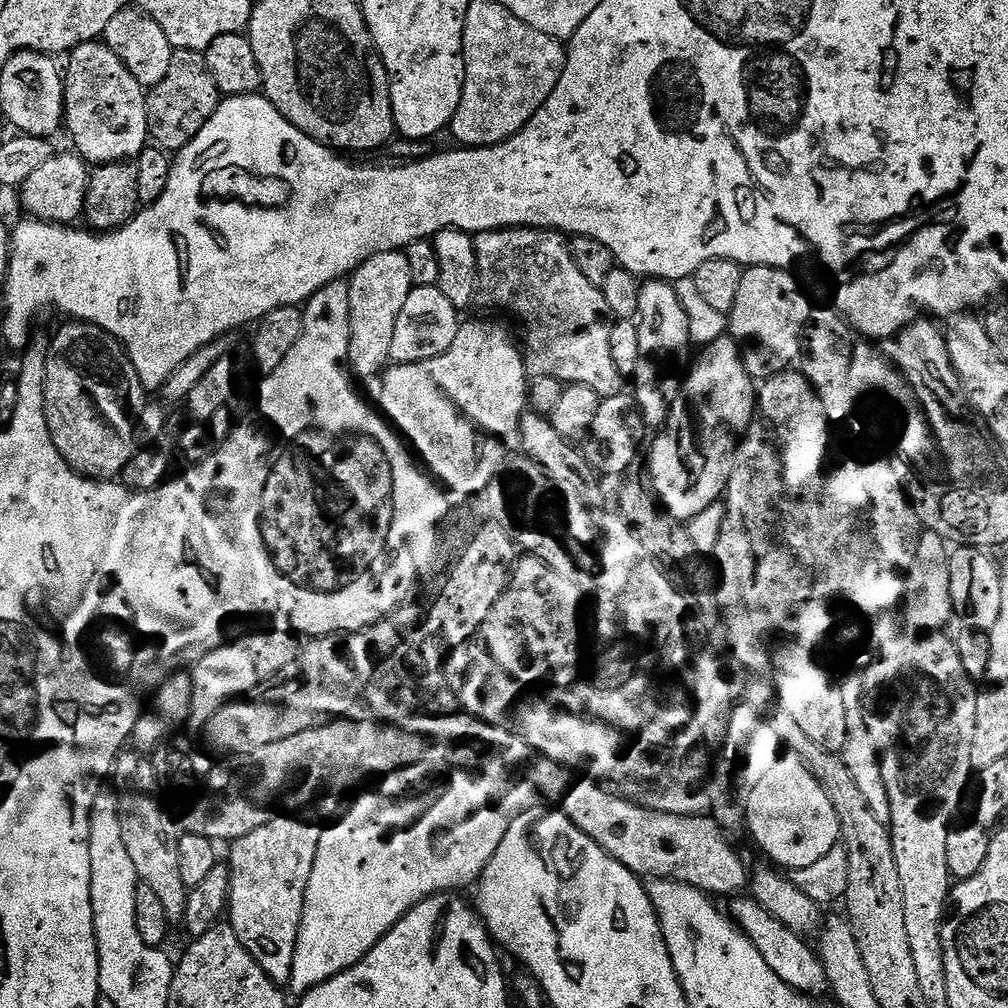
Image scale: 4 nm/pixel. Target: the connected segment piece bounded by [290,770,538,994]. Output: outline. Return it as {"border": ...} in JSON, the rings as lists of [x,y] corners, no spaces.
{"border":[[[453,771],[448,780],[448,785],[444,789],[441,787],[435,794],[425,794],[415,800],[385,800],[379,794],[373,796],[360,796],[344,812],[341,820],[333,822],[329,828],[325,827],[320,834],[318,842],[318,858],[314,858],[314,870],[310,873],[310,886],[306,886],[306,902],[302,910],[302,926],[298,934],[298,942],[294,950],[294,966],[292,967],[292,979],[290,988],[293,988],[297,994],[303,994],[309,988],[317,988],[322,982],[342,974],[348,968],[352,968],[364,960],[366,954],[376,943],[378,943],[388,931],[391,930],[401,918],[406,915],[418,902],[422,902],[428,896],[438,896],[441,894],[452,894],[464,884],[464,872],[473,872],[473,877],[480,877],[484,873],[484,867],[494,858],[494,850],[502,846],[502,838],[506,838],[506,830],[510,830],[512,823],[523,814],[523,812],[532,812],[535,809],[538,793],[527,779],[520,780],[517,784],[508,784],[504,788],[504,793],[500,796],[500,801],[496,804],[496,784],[497,781],[492,778],[481,778],[471,772]]]}

